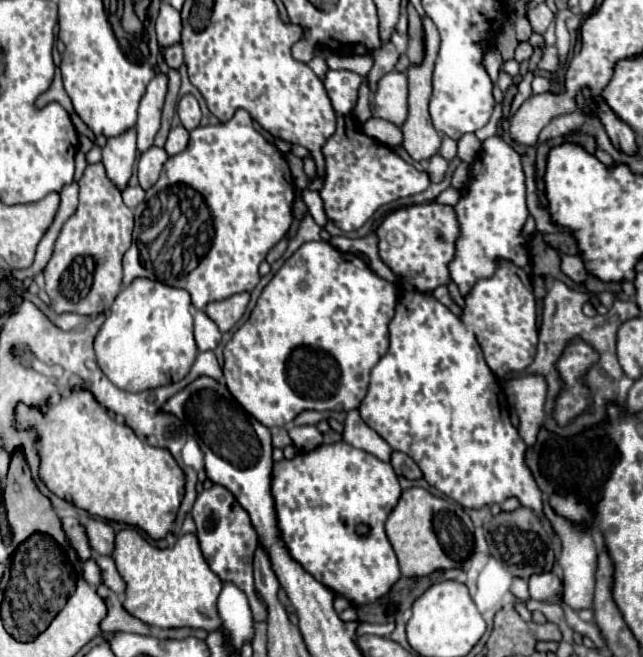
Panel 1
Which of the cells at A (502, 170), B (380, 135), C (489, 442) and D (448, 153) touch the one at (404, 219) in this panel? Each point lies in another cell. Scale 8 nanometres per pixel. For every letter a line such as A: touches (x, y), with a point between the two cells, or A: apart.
A: touches (455, 245)
B: apart
C: touches (418, 290)
D: apart

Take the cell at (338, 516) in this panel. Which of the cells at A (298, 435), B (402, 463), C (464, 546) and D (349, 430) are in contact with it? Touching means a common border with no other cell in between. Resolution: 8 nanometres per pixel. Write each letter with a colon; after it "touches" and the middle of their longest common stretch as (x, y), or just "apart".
A: touches (310, 450)
B: touches (393, 468)
C: touches (385, 527)
D: touches (365, 451)

